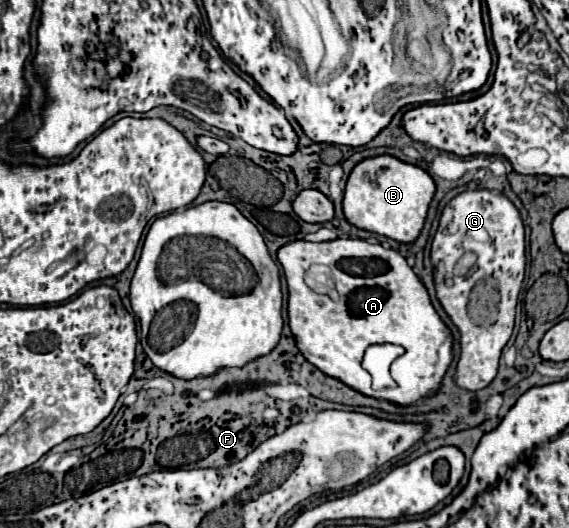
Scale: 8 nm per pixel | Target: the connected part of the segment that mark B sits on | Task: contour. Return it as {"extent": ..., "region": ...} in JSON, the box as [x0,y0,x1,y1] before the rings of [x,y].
{"extent":[344,156,434,244],"region":[[[394,156],[368,158],[352,170],[346,182],[344,216],[360,230],[368,230],[402,244],[412,244],[424,228],[434,192],[434,180],[422,168],[400,162]]]}

